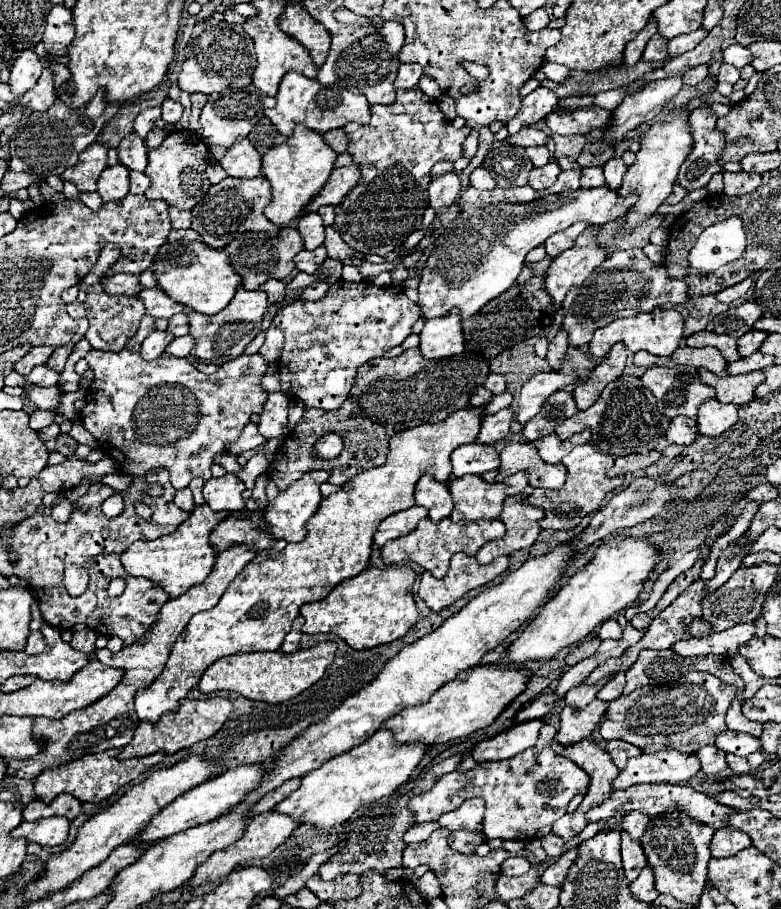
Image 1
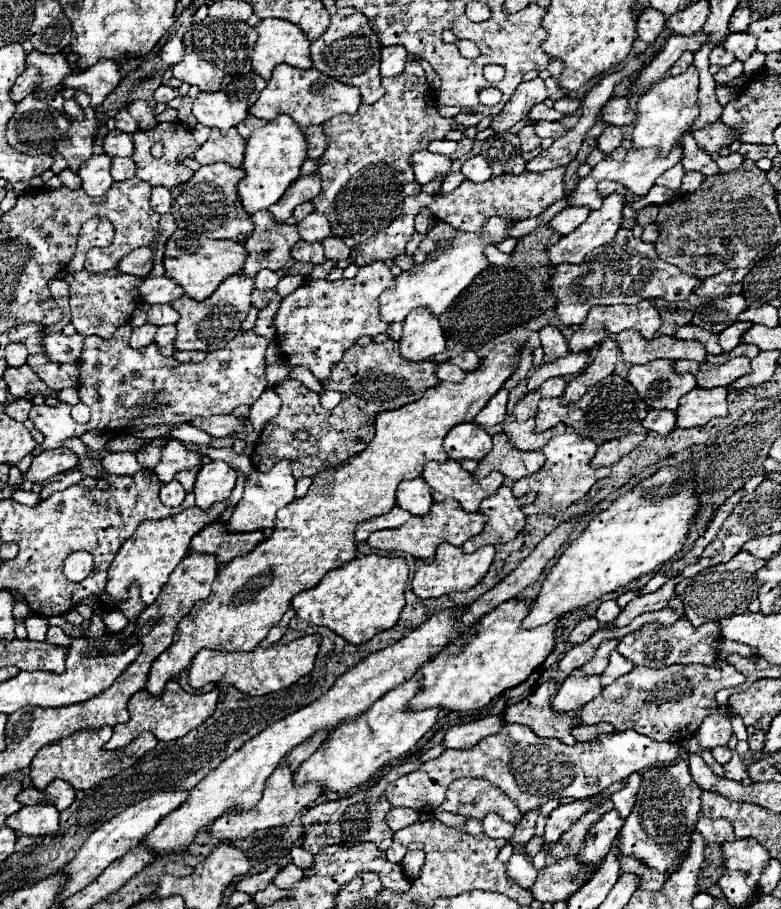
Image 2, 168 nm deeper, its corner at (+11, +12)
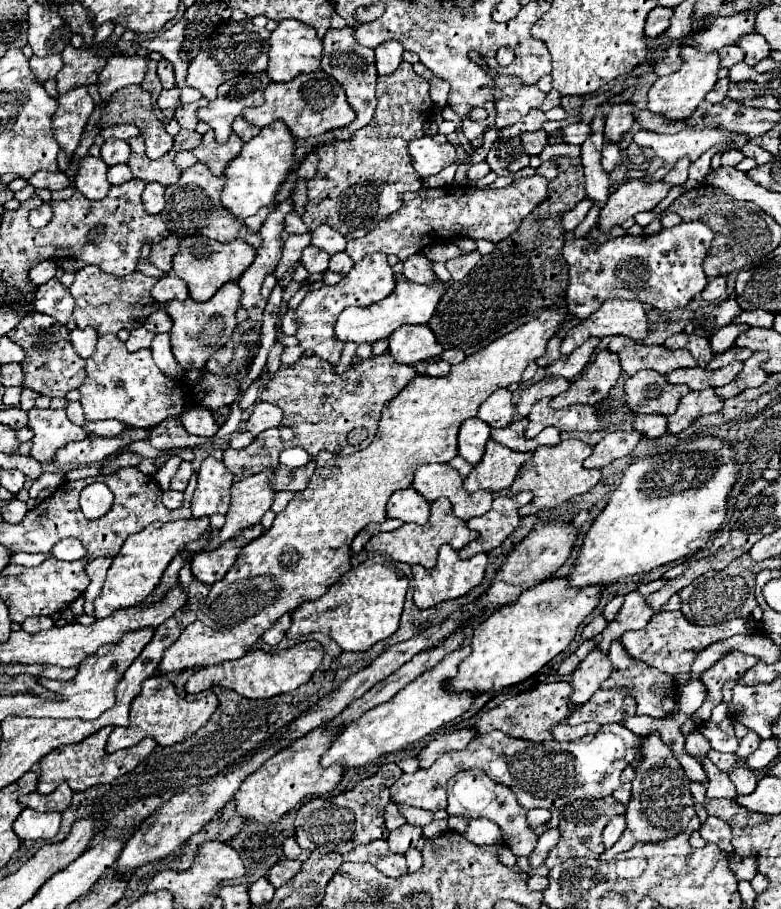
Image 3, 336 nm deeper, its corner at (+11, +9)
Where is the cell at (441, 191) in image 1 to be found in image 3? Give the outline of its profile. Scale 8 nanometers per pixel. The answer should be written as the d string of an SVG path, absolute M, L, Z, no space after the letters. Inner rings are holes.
M430 137L414 139L408 145L408 151L412 157L414 169L422 179L440 173L444 167L456 161L456 149L452 143L440 145L440 143L434 143Z

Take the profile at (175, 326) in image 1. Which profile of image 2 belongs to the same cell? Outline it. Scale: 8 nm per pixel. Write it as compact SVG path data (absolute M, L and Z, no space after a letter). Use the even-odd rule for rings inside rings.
M164 304L164 306L150 306L150 310L148 310L148 322L150 322L150 324L156 324L156 326L176 324L178 318L180 318L178 312L176 312L170 304Z

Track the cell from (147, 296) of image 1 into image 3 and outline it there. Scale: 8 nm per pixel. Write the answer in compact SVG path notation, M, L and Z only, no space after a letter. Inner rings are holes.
M170 271L166 277L162 277L162 279L154 285L152 297L154 297L160 305L166 305L166 303L172 301L172 299L180 299L180 301L188 299L188 289L186 289L186 283Z

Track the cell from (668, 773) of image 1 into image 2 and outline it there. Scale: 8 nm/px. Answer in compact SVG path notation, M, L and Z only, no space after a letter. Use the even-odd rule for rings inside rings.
M506 724L500 732L486 736L468 750L444 750L438 758L424 762L418 770L400 776L386 786L386 798L392 806L408 806L416 812L434 812L444 802L444 792L456 778L486 778L508 794L526 814L532 808L540 808L548 800L560 800L570 796L584 800L598 796L610 784L628 778L632 772L640 772L658 762L676 762L680 748L672 742L658 742L632 730L610 732L592 742L576 742L572 746L562 744L556 738L538 738L530 728L518 724Z

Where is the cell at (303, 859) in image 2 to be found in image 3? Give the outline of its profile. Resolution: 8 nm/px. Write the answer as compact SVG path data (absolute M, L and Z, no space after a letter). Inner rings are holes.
M290 837L290 839L284 841L284 855L286 855L288 859L302 859L304 849Z

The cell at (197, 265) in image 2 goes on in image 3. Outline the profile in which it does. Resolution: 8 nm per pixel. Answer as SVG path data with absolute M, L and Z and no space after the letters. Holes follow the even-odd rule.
M194 235L194 237L186 237L180 241L178 247L178 255L172 259L172 269L174 273L186 281L190 297L194 301L208 301L214 297L214 293L228 281L238 281L240 275L244 273L244 269L250 267L250 263L254 261L254 253L256 249L252 245L248 245L242 239L230 241L230 243L220 243L202 235Z

